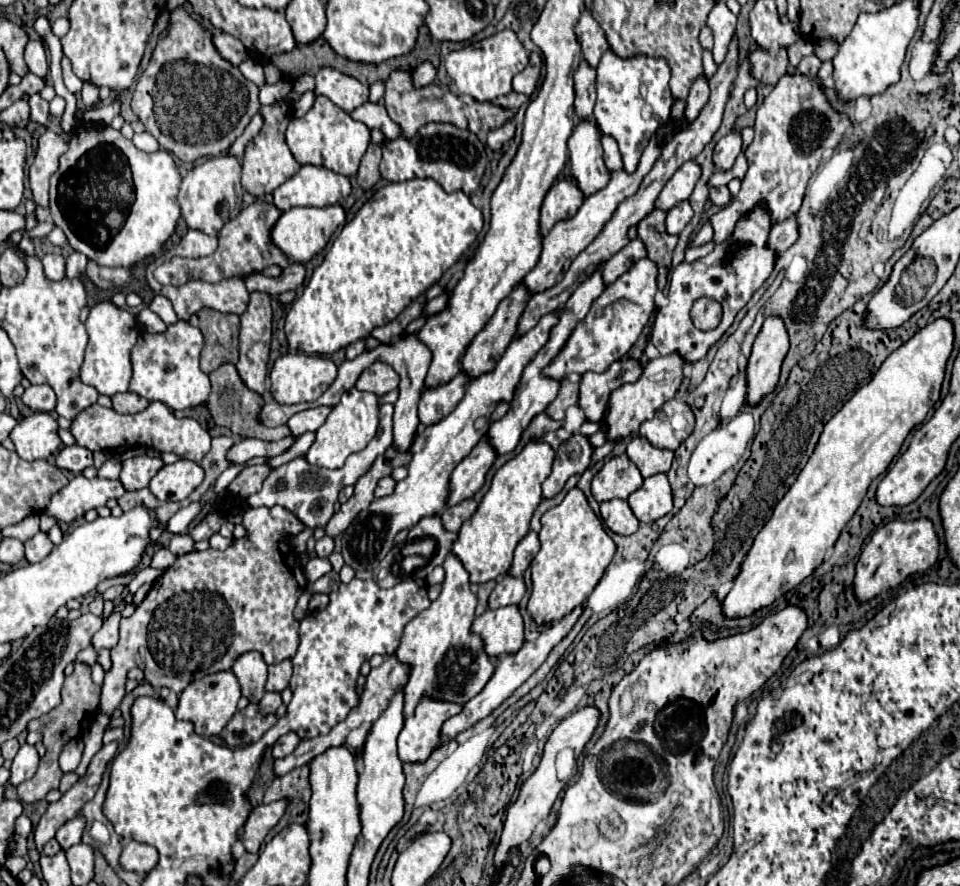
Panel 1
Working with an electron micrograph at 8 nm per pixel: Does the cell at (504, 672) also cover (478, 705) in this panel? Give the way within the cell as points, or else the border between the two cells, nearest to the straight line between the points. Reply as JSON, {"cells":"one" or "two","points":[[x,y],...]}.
{"cells":"one","points":[[481,697],[476,702]]}

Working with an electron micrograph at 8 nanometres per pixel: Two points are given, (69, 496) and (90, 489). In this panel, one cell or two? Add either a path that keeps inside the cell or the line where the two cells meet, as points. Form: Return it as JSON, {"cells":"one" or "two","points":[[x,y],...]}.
{"cells":"one","points":[[79,491]]}

